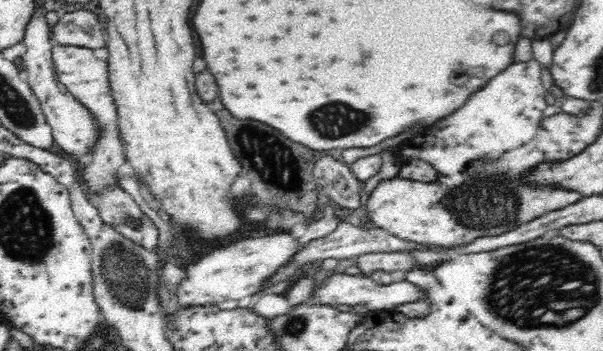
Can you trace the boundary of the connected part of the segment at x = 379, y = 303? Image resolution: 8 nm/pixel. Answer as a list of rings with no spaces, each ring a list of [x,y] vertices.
[[[344,273],[334,274],[326,278],[322,284],[316,286],[314,293],[316,293],[316,296],[306,304],[366,306],[369,313],[395,310],[396,306],[402,306],[402,304],[408,304],[408,302],[418,302],[426,297],[426,293],[420,285],[408,281],[406,278],[397,278],[390,284],[381,285],[364,274],[348,275]]]

